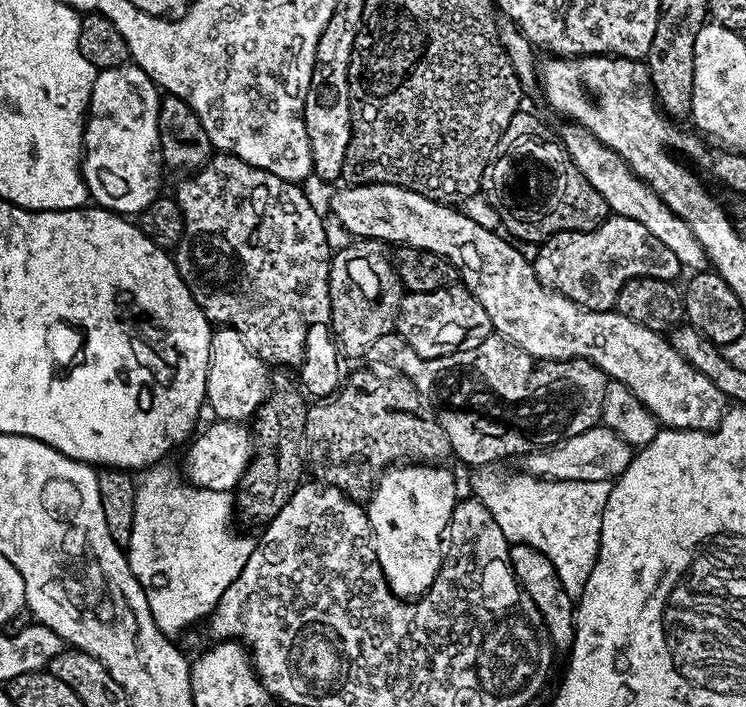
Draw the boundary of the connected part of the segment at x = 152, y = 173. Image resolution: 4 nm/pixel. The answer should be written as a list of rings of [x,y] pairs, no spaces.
[[[106,68],[96,73],[84,125],[82,171],[89,197],[109,212],[139,214],[161,195],[160,97],[156,83],[141,68]]]

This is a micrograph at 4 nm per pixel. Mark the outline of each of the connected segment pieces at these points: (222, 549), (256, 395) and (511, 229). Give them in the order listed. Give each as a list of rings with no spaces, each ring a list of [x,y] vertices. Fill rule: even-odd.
[[[168,462],[153,464],[141,476],[144,477],[138,480],[134,526],[126,549],[128,565],[146,594],[146,602],[150,602],[150,614],[154,614],[158,630],[176,638],[179,632],[186,631],[191,624],[198,623],[200,619],[201,623],[211,616],[222,594],[226,594],[238,574],[242,574],[242,566],[246,566],[250,558],[254,540],[253,537],[239,536],[232,529],[232,492],[195,488],[181,478],[177,469],[175,472]]]
[[[220,326],[212,333],[210,362],[206,378],[207,407],[212,407],[216,420],[248,422],[255,417],[270,391],[268,368],[257,353],[242,338],[238,330]]]
[[[527,136],[524,144],[516,144],[516,148],[507,144],[504,148],[508,150],[508,160],[497,155],[486,176],[486,192],[498,210],[503,231],[531,246],[539,246],[559,232],[589,232],[599,228],[610,215],[608,203],[590,182],[586,182],[563,144],[555,139],[540,139]],[[531,168],[541,168],[545,172],[540,189],[532,188]],[[519,172],[522,172],[521,184],[516,180]],[[524,208],[528,212],[524,212]]]

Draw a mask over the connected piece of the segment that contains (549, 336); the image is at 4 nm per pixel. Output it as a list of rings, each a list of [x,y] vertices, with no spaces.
[[[354,184],[344,186],[333,198],[332,212],[337,222],[349,232],[349,237],[379,240],[388,246],[421,248],[444,257],[458,276],[464,279],[461,280],[463,287],[472,292],[478,302],[482,302],[482,310],[490,314],[493,329],[505,340],[526,350],[526,354],[536,361],[588,360],[604,371],[605,377],[627,386],[665,429],[711,432],[720,425],[720,419],[726,411],[726,397],[722,390],[706,374],[700,373],[684,360],[682,354],[678,354],[661,333],[646,330],[638,326],[638,322],[630,322],[630,318],[618,311],[595,312],[575,304],[553,288],[545,288],[542,282],[538,282],[532,260],[524,257],[511,239],[505,238],[499,231],[478,226],[478,222],[474,222],[459,207],[439,204],[397,184]]]

